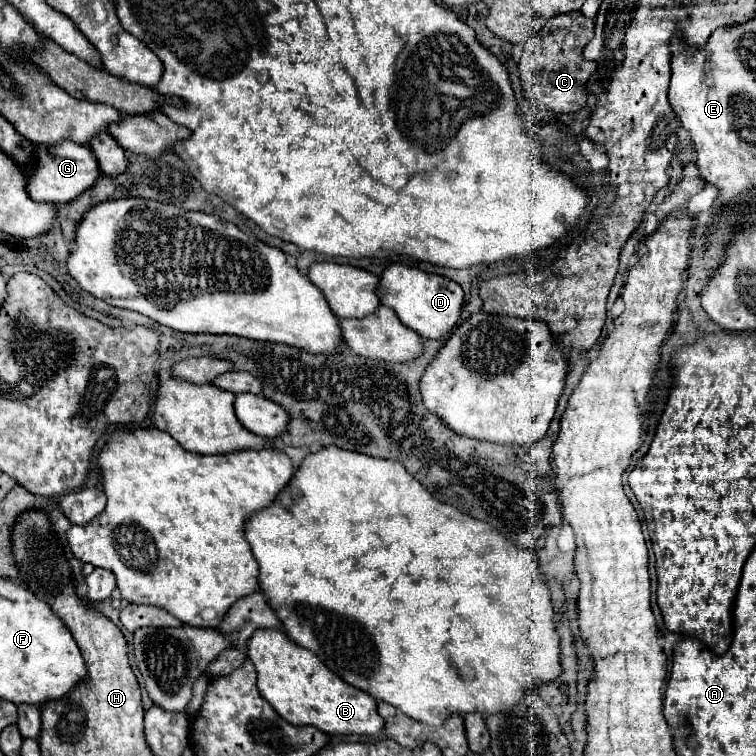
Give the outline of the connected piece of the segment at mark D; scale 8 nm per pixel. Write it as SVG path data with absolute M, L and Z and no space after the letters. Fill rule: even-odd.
M390 265L378 283L378 297L382 305L396 311L398 319L412 331L416 331L422 339L442 339L452 327L460 321L464 291L452 279L426 273L418 267L408 265Z

